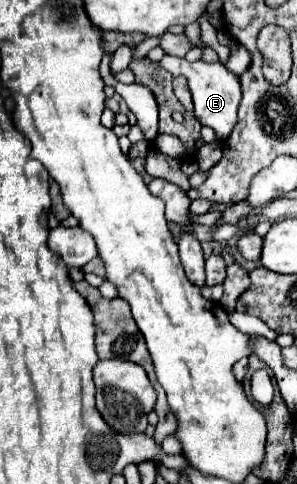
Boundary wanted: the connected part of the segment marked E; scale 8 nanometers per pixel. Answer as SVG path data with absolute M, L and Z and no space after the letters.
M164 56L160 60L160 66L172 74L182 74L188 80L190 92L192 92L192 100L194 100L194 114L198 118L198 122L202 126L208 126L216 132L218 140L226 140L226 136L232 132L234 124L236 124L236 110L242 98L242 90L238 84L238 76L232 74L230 70L226 70L224 64L216 62L216 64L208 64L208 62L188 62L188 60L180 60L180 58L172 58L172 56Z

